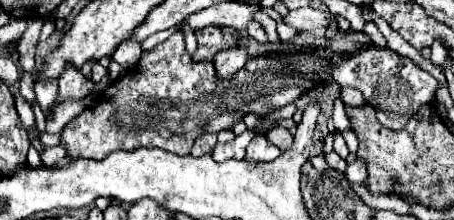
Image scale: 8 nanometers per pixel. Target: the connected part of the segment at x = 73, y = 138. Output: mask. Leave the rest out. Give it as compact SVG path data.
M176 30L166 42L158 44L148 54L142 54L138 68L132 68L122 76L120 82L112 82L94 108L86 108L78 118L70 120L62 134L60 144L66 148L68 158L104 158L116 150L136 150L136 148L162 148L178 156L188 156L192 144L198 136L206 132L218 134L220 130L230 130L244 114L256 112L260 116L292 104L302 92L312 88L320 80L328 80L328 52L326 46L316 42L314 54L292 54L292 56L268 56L252 58L246 62L240 74L232 78L216 78L212 62L194 62L184 50L184 32Z

